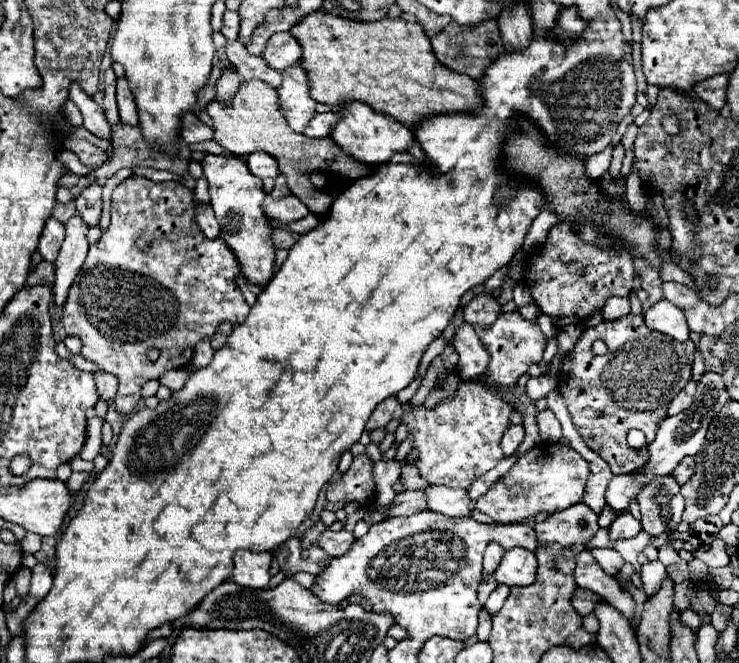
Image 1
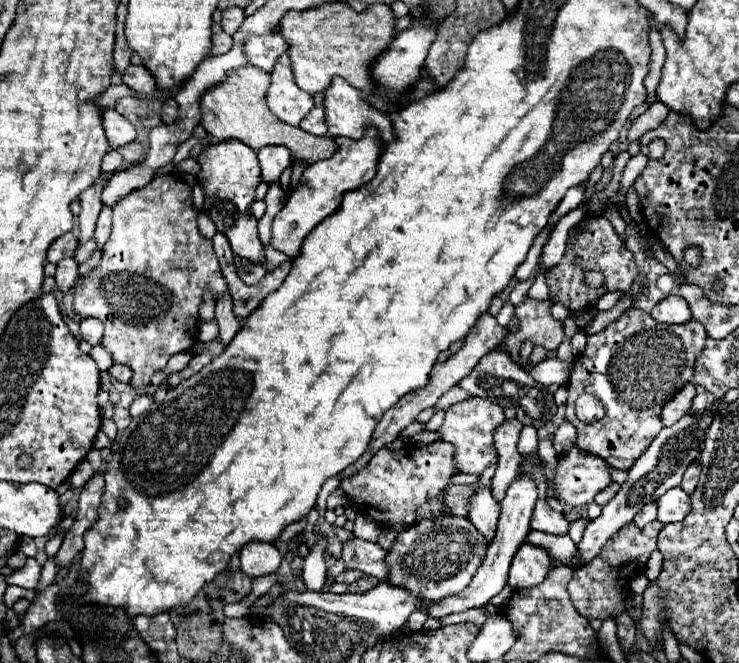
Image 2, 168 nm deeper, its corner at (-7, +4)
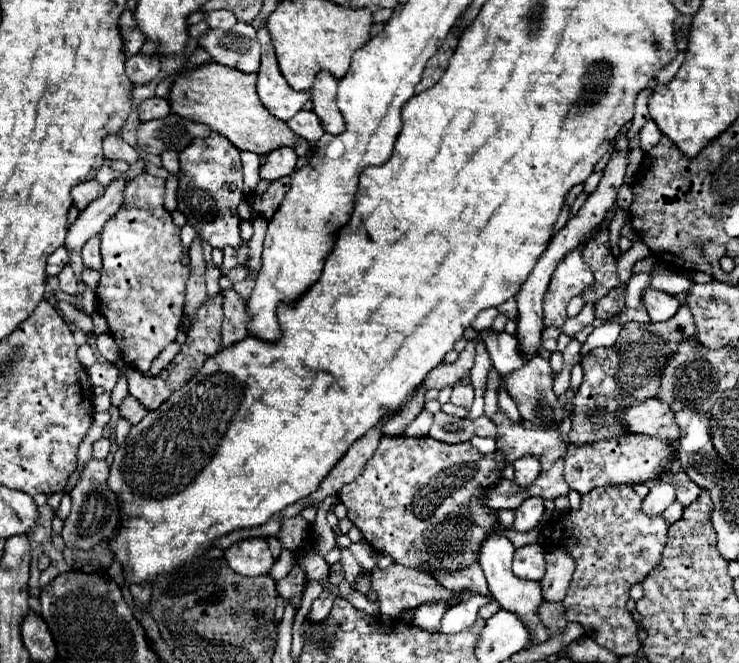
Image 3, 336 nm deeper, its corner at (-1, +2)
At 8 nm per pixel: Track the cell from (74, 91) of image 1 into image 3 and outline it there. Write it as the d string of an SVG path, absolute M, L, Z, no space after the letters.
M108 134L104 138L104 156L106 158L120 158L120 160L126 160L128 164L134 164L140 158L138 150L132 148L130 144L126 144L120 134Z

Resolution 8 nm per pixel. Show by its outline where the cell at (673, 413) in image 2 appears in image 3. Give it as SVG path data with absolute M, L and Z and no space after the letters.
M652 398L648 402L636 404L620 414L620 420L634 434L646 434L658 440L678 440L680 430L674 420L674 412L668 402Z

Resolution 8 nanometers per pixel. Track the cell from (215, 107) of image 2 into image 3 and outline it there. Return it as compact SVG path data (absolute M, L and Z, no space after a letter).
M210 62L178 76L170 90L170 106L182 118L206 124L212 132L226 136L238 150L267 155L272 150L290 146L298 156L310 154L310 144L288 130L288 124L272 118L256 94L256 74L244 74L218 62Z

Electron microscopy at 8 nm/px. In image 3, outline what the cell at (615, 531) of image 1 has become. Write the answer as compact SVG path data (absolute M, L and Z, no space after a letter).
M658 482L652 486L650 494L642 500L642 512L648 516L660 516L662 510L666 510L674 500L676 496L670 482Z

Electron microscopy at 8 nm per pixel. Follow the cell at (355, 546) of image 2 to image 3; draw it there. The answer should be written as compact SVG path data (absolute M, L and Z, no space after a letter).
M392 564L390 568L372 568L370 572L370 584L372 584L372 590L376 592L376 604L380 608L380 614L382 616L388 616L388 618L398 618L398 614L402 610L408 610L412 606L418 606L420 602L432 602L432 598L448 598L448 594L454 594L454 592L448 592L448 590L440 590L440 586L436 586L436 582L432 582L432 578L428 578L426 572L422 570L414 570L414 568L406 568L406 566L400 566L400 564Z

